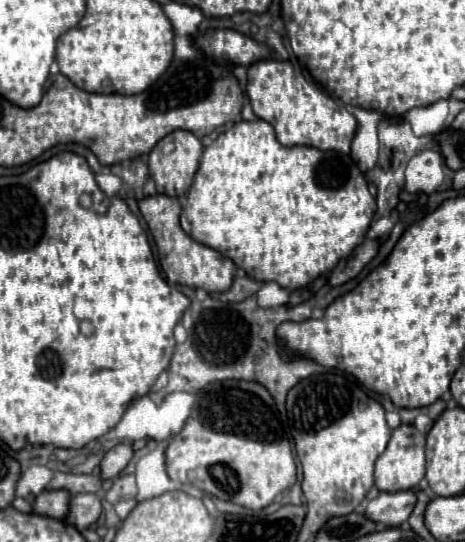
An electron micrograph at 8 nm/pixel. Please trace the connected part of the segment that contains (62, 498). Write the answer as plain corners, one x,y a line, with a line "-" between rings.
43,490
33,504
33,512
45,514
57,520
65,520
69,512
69,502
71,502
71,492
67,490

